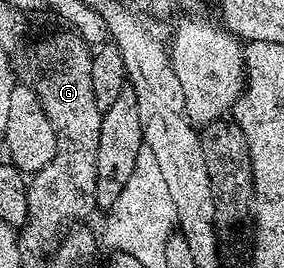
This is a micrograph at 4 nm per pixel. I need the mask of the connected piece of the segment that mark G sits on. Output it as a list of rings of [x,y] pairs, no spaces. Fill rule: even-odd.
[[[62,29],[41,39],[23,58],[23,74],[28,78],[24,79],[37,92],[57,136],[53,160],[34,174],[27,187],[27,222],[17,234],[20,247],[27,252],[35,249],[50,251],[68,227],[80,220],[87,220],[97,210],[97,144],[101,140],[103,111],[97,108],[97,100],[93,96],[93,79],[90,77],[93,72],[92,47],[78,33]]]

